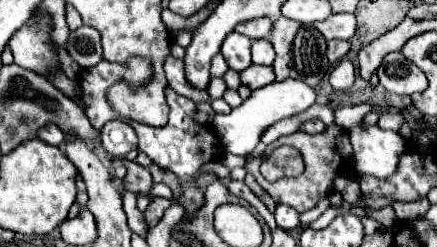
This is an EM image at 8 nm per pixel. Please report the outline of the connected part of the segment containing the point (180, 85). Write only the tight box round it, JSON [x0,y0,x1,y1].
[163,55,195,99]

